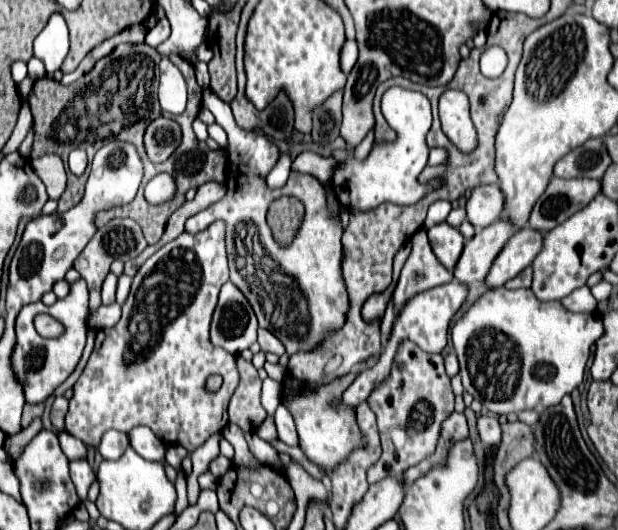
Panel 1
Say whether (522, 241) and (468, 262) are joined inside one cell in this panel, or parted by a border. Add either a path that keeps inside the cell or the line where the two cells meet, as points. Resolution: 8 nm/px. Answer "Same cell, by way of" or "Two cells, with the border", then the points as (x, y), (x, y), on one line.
Two cells, with the border (484, 280), (494, 258), (500, 253), (503, 245), (517, 231)

